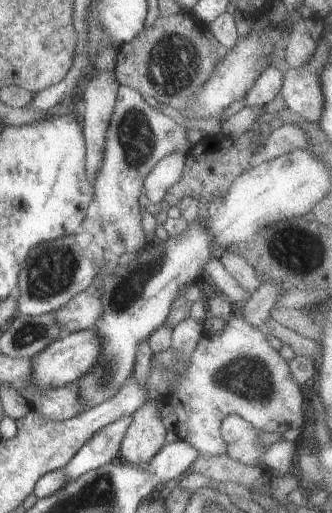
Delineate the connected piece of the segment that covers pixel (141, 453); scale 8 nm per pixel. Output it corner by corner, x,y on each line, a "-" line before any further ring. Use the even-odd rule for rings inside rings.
158,400
146,401
132,416
132,424
121,442
119,457
137,467
148,464
167,443
167,430
160,418

